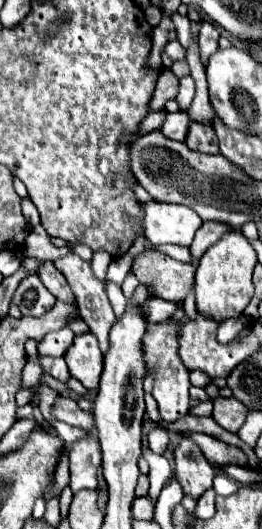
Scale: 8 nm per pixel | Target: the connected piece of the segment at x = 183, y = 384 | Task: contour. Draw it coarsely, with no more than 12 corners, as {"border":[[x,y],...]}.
{"border":[[150,324],[146,368],[168,424],[190,410],[188,370],[178,358],[178,324]]}

